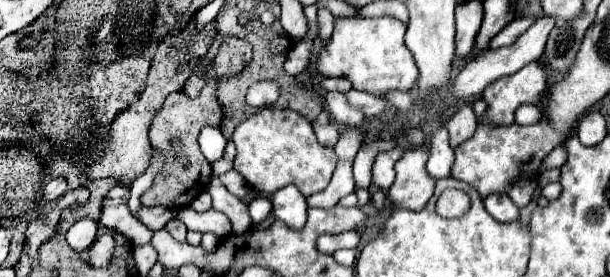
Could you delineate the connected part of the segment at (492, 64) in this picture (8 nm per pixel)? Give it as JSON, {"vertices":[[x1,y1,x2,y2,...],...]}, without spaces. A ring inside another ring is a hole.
{"vertices":[[542,16,542,18,538,18,514,44,502,46,502,48,496,48,496,50,486,50,486,52,478,54,478,56,476,56,474,60,470,60,470,62,466,64,466,68,456,76,450,94,452,94,452,96,458,96,458,98,482,94,484,88,486,88,490,82,494,82,494,80,498,80,498,78,502,78,502,76,514,74,514,72,518,72,522,66,526,66,528,62,538,60,538,58,542,56,542,52,544,52,546,38,548,38,550,30,554,28,554,22,556,22,556,18,552,18,552,16]]}

